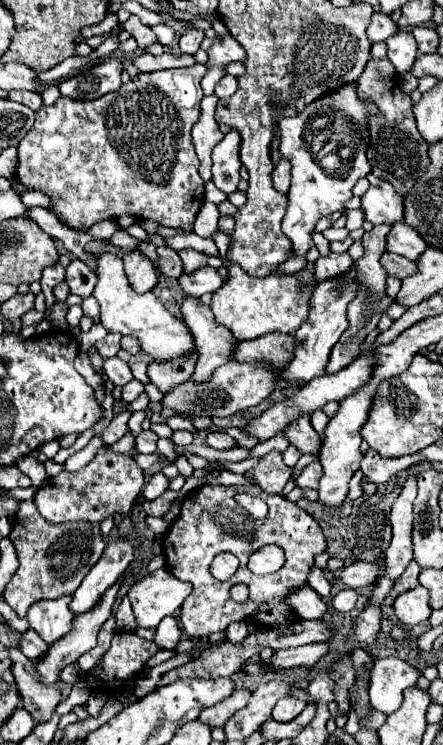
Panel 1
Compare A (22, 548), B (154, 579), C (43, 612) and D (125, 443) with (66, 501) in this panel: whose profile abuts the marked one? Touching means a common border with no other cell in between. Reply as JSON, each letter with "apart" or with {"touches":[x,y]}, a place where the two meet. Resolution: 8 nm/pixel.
{"A":{"touches":[62,522]},"B":"apart","C":"apart","D":{"touches":[116,452]}}

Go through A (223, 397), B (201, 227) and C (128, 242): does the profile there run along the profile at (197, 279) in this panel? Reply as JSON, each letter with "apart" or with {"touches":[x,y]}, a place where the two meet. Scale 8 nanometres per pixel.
{"A":"apart","B":"apart","C":"apart"}

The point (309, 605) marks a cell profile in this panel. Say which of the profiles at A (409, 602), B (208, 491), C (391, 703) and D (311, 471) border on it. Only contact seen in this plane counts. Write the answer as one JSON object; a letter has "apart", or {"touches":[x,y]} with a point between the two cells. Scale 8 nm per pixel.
{"A":"apart","B":{"touches":[287,605]},"C":"apart","D":"apart"}

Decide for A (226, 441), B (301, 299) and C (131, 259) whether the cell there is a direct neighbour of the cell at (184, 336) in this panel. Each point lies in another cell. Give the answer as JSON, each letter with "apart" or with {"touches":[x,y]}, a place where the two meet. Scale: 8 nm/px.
{"A":"apart","B":"apart","C":{"touches":[128,280]}}

